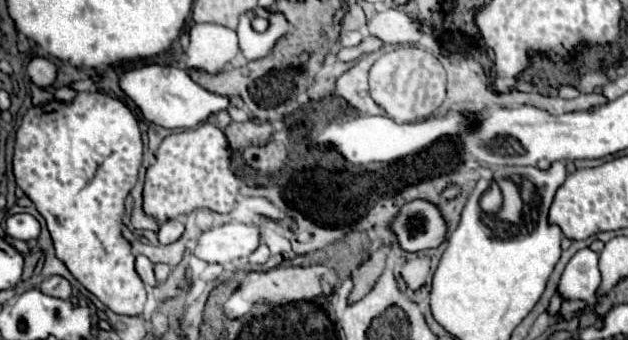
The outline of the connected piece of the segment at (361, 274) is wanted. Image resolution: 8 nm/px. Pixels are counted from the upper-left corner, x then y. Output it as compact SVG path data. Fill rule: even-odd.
M377 252L373 256L369 256L369 260L365 260L355 272L353 272L353 282L355 282L355 288L351 292L351 302L359 300L361 296L365 296L375 280L379 278L379 274L383 272L383 266L385 266L385 254Z

